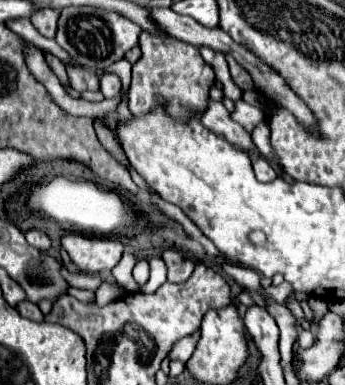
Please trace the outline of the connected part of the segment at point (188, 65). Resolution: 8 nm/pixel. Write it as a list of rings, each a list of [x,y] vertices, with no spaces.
[[[143,32],[143,36],[139,38],[139,48],[143,52],[143,56],[133,64],[133,80],[131,80],[131,94],[129,94],[129,110],[135,116],[143,116],[149,110],[155,108],[155,96],[161,94],[167,104],[169,110],[175,118],[187,118],[189,112],[193,110],[205,110],[207,108],[207,100],[209,100],[209,86],[215,80],[213,68],[209,64],[203,62],[199,50],[191,44],[183,44],[179,40],[159,40],[155,36],[147,36],[147,32]]]

